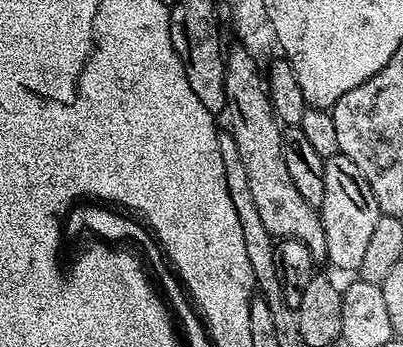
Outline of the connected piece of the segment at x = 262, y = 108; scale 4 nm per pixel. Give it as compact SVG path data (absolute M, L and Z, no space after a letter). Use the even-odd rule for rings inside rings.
M241 46L233 47L224 55L224 115L225 118L230 118L228 134L236 141L236 149L240 149L240 161L244 161L244 170L248 172L248 185L252 189L256 209L260 212L260 221L275 240L295 239L308 249L315 261L325 260L324 225L319 212L308 205L304 197L300 197L291 175L288 174L282 152L283 128L274 116L263 68L258 68L259 60L249 55Z

